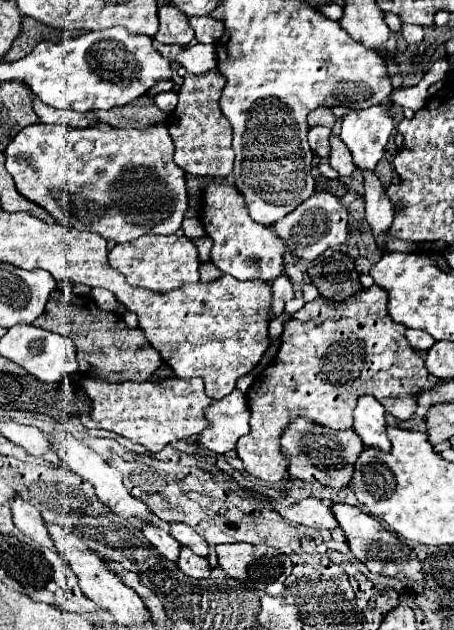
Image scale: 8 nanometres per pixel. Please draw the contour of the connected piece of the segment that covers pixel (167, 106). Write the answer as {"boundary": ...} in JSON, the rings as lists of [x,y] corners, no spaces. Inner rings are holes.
{"boundary":[[[164,91],[164,93],[158,93],[154,95],[154,103],[158,109],[162,109],[164,113],[172,113],[174,107],[176,107],[176,93],[174,91]]]}

